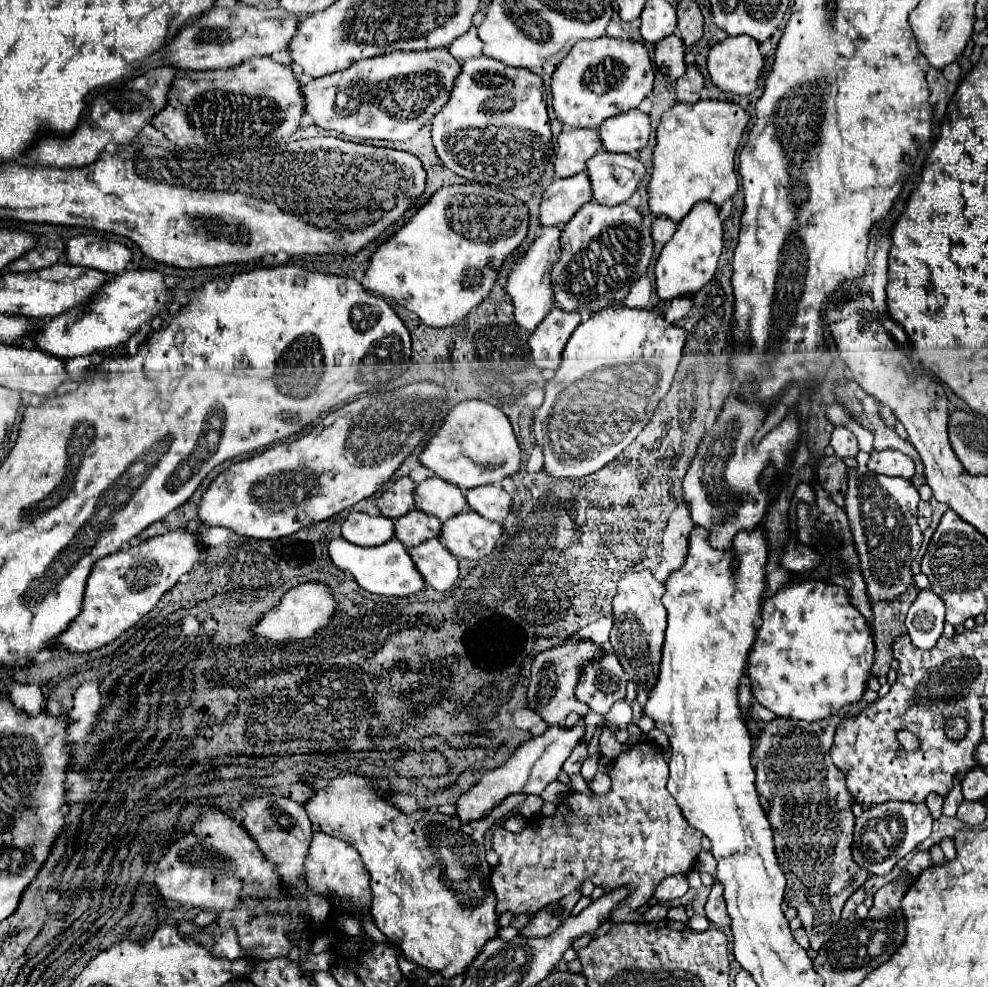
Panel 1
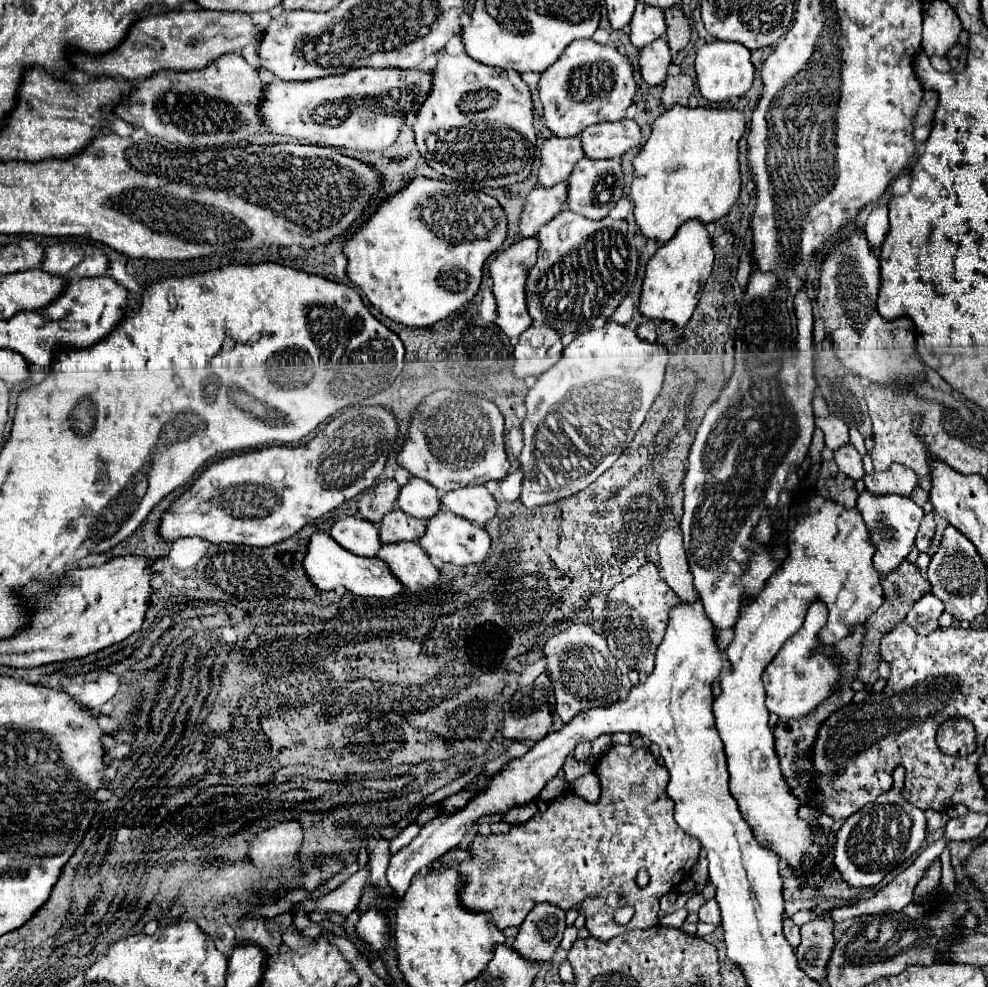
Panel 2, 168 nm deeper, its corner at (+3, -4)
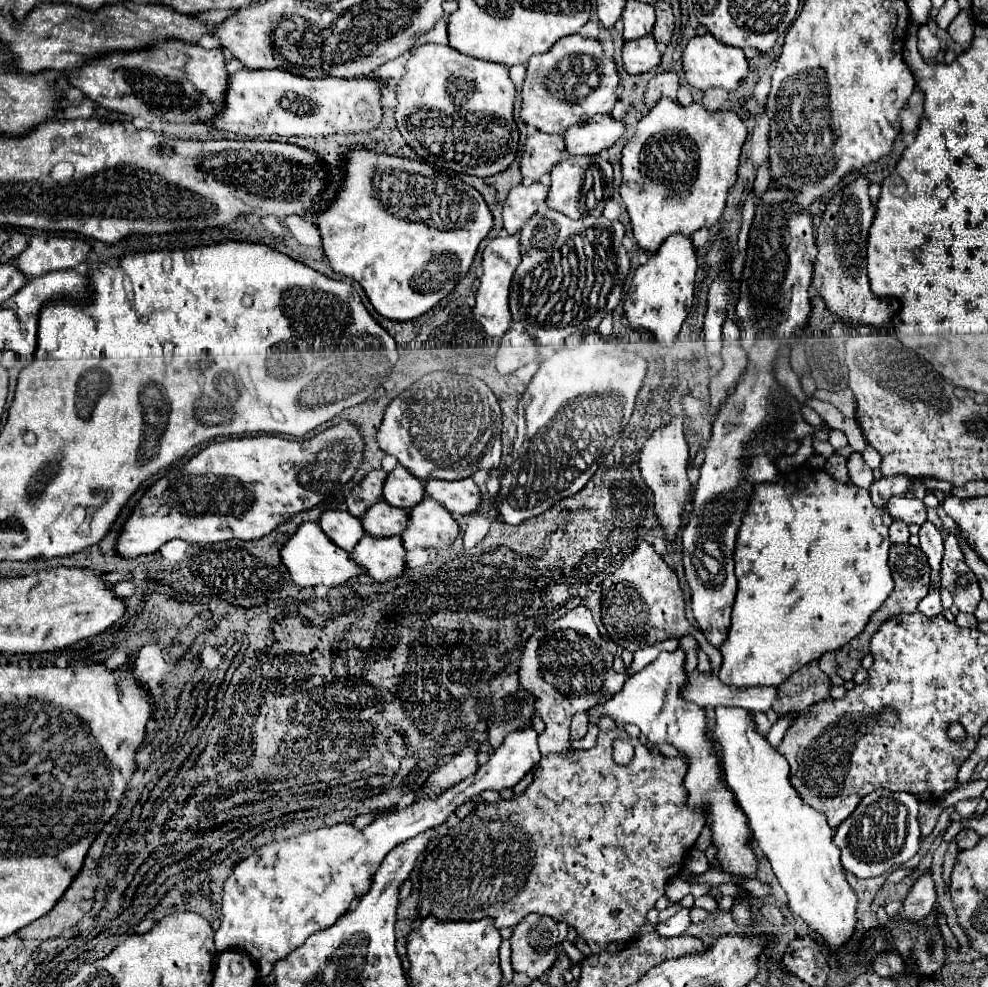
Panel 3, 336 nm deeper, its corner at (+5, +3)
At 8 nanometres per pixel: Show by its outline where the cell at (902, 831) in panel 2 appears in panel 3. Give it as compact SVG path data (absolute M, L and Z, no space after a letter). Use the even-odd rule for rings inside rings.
M875 790L867 794L855 812L839 824L833 842L841 848L841 864L845 872L857 878L873 878L887 874L893 866L899 866L913 858L919 850L919 824L917 824L919 800L909 792Z

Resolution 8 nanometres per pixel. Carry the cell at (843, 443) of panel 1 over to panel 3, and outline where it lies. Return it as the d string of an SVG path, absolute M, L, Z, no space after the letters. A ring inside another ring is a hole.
M855 452L853 456L849 456L847 460L847 468L849 468L849 478L853 484L857 484L859 488L869 488L873 484L873 470L863 462L861 454Z

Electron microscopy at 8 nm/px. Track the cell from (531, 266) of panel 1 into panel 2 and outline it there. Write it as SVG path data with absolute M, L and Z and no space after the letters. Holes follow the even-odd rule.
M529 237L529 239L521 239L517 243L513 243L509 249L497 253L497 257L491 261L489 265L489 273L493 277L493 295L497 299L497 325L505 331L507 337L517 339L529 325L531 325L531 317L525 305L525 281L529 275L529 269L537 263L537 237Z

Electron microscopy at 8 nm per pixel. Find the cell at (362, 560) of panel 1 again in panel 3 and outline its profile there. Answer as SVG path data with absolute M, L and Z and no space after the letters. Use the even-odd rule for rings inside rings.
M303 522L297 532L281 546L281 562L289 570L291 578L299 586L339 586L347 582L353 576L363 576L363 570L349 560L349 554L345 550L339 550L329 538L319 530L319 524L315 522Z

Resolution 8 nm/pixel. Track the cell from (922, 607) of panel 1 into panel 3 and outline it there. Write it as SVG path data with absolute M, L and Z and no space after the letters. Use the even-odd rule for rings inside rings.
M933 590L929 592L921 602L919 602L919 612L925 614L925 616L937 616L943 612L943 606L941 606L941 598L939 598L939 592Z

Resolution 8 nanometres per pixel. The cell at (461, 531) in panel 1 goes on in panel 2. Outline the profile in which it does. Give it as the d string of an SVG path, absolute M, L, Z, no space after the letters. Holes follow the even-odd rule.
M441 509L435 517L427 519L427 531L419 539L419 545L429 553L429 557L437 557L437 559L441 559L445 563L453 563L453 565L471 565L471 563L479 563L487 557L487 553L491 549L491 537L483 527L473 525L471 521L451 513L449 509Z

